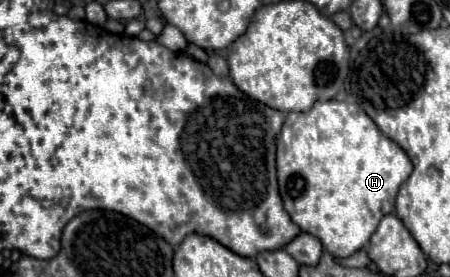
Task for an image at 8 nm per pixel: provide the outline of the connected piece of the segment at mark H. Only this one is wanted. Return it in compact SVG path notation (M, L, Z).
M317 101L305 113L287 113L277 139L277 177L285 211L301 231L321 239L333 257L349 257L369 243L379 221L395 211L399 187L409 179L413 165L407 153L385 137L359 105Z

